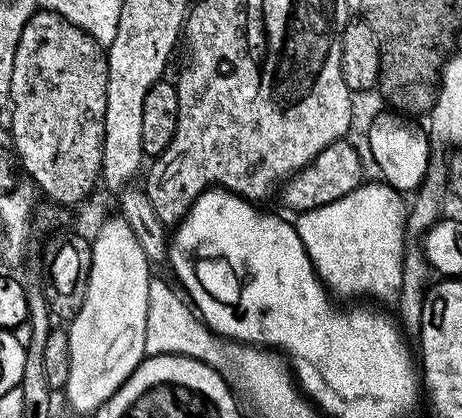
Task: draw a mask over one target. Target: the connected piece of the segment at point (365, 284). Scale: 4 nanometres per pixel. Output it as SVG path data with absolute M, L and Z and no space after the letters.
M389 186L365 192L355 188L346 198L338 198L338 202L295 217L298 238L306 246L320 283L333 297L373 296L376 300L391 301L399 293L406 249L406 214L394 204L395 194Z

